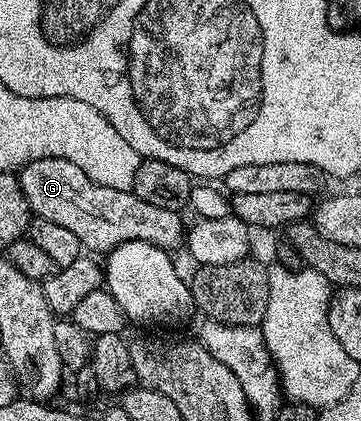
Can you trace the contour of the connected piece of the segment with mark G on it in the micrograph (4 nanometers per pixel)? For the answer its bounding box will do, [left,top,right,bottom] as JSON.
[19,158,187,254]

